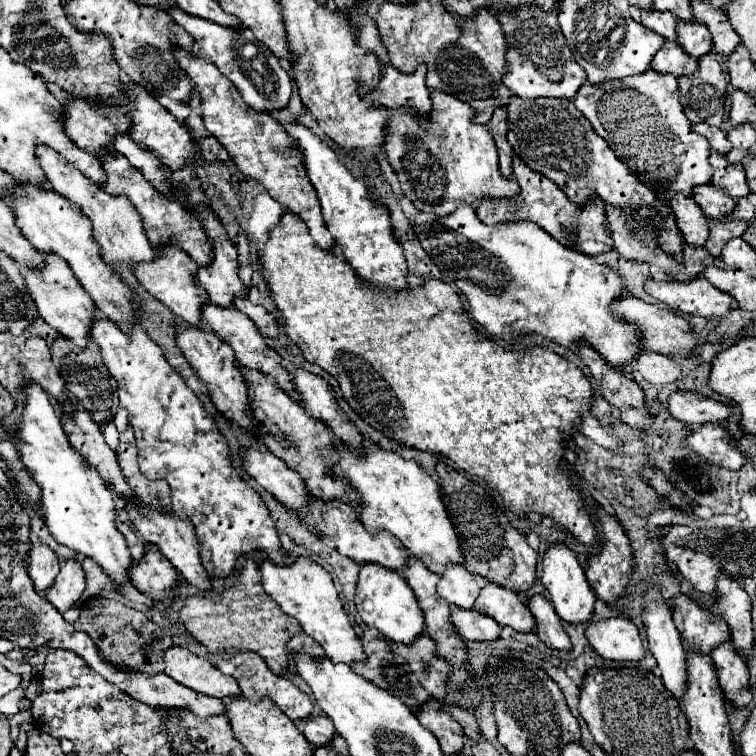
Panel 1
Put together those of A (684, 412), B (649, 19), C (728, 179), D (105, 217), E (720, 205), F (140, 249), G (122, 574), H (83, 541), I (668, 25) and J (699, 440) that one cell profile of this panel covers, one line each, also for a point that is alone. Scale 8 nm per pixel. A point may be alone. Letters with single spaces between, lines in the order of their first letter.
A
B I
C
D F
E
G H
J

